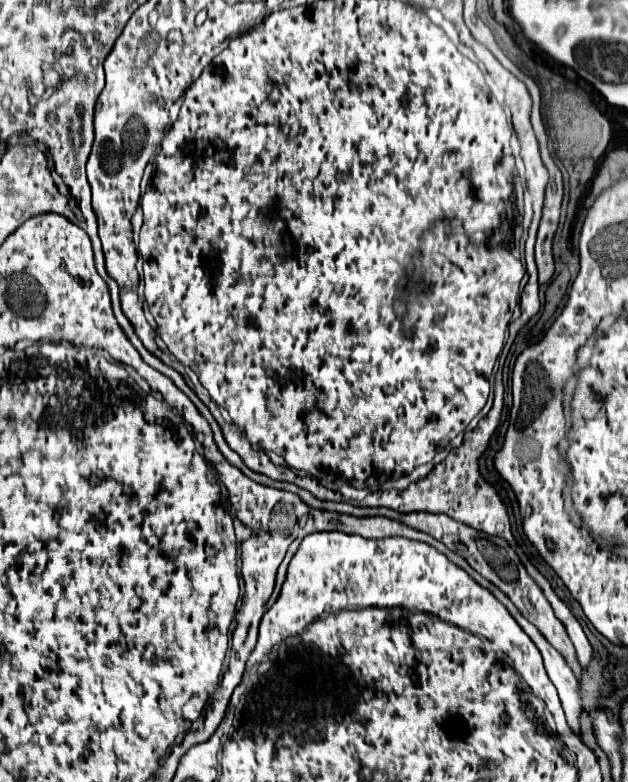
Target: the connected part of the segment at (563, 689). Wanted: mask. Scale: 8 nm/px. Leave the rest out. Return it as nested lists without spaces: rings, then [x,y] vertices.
[[[490,582],[486,584],[486,588],[508,608],[508,612],[512,614],[512,618],[520,624],[520,628],[532,638],[532,642],[534,642],[534,644],[538,646],[538,650],[542,652],[546,672],[548,672],[550,680],[554,682],[554,686],[556,686],[556,690],[558,690],[562,708],[564,708],[564,712],[566,712],[568,726],[580,736],[580,714],[582,714],[580,684],[578,684],[578,680],[574,678],[572,670],[568,668],[566,660],[560,656],[558,650],[554,650],[554,648],[548,644],[548,640],[538,632],[536,626],[532,626],[528,620],[524,620],[524,616],[518,612],[518,608],[514,608],[514,604],[508,600],[508,596],[506,596],[504,592],[500,592],[498,588],[492,588]]]

